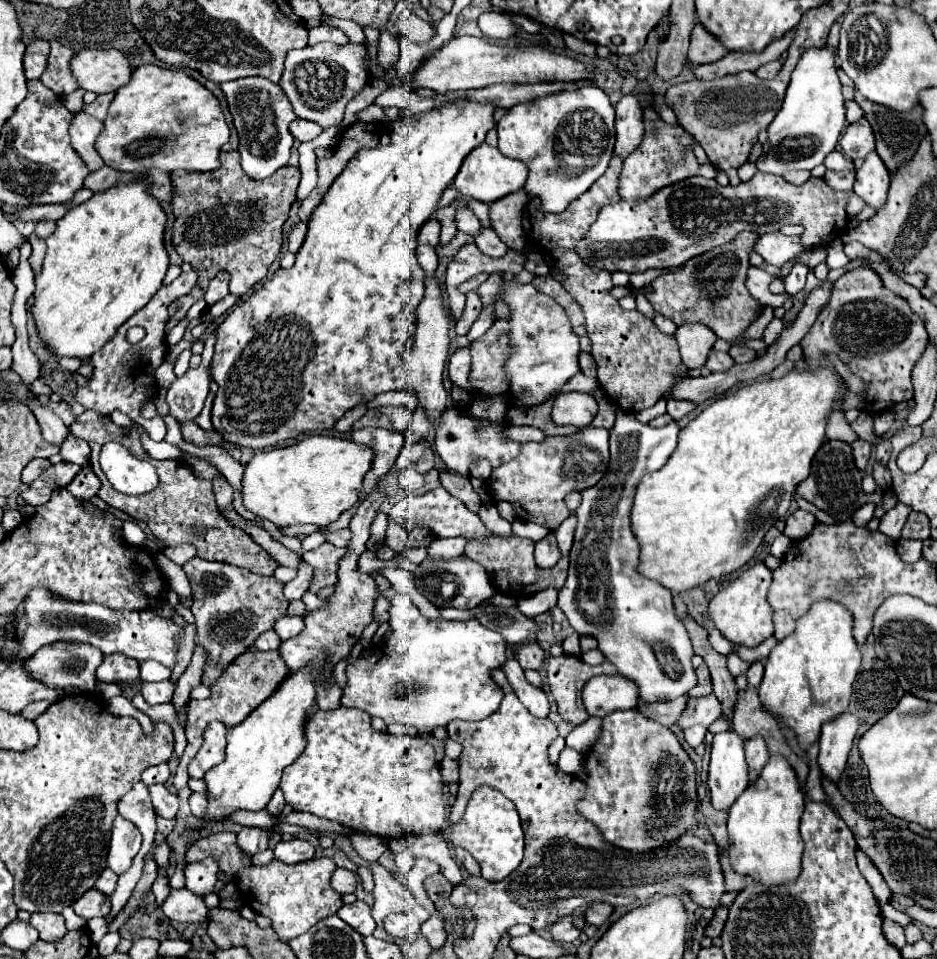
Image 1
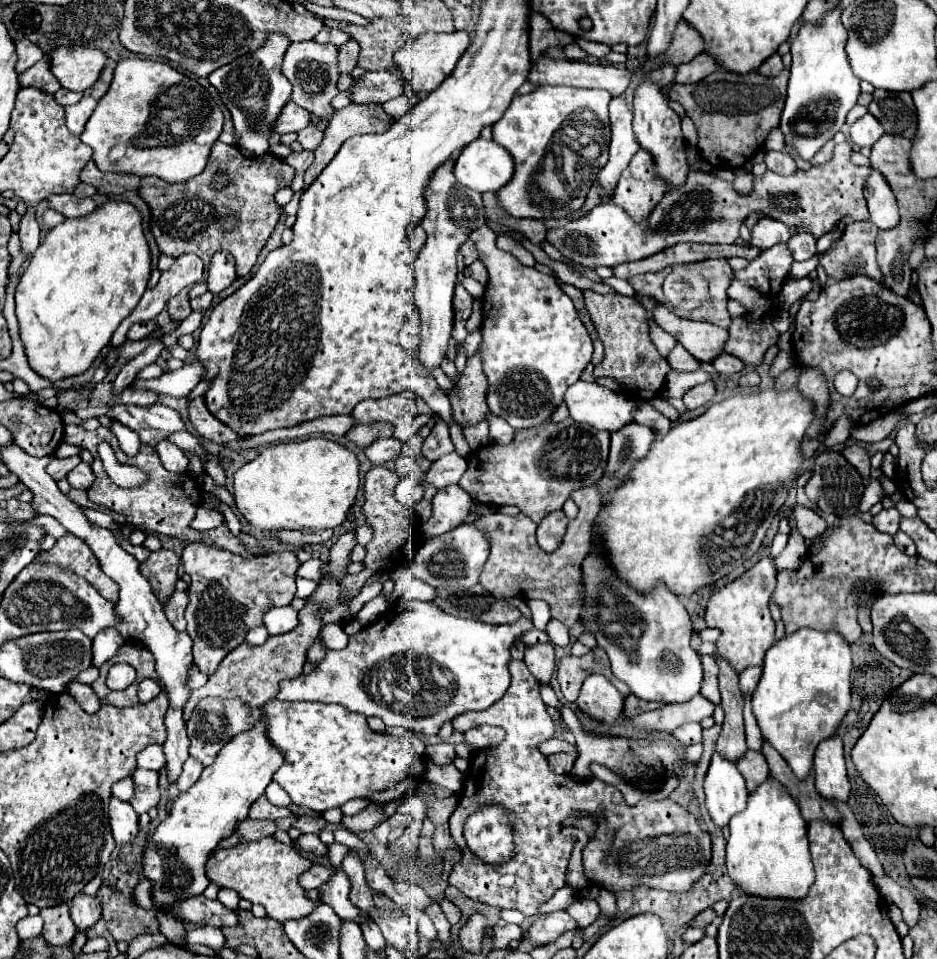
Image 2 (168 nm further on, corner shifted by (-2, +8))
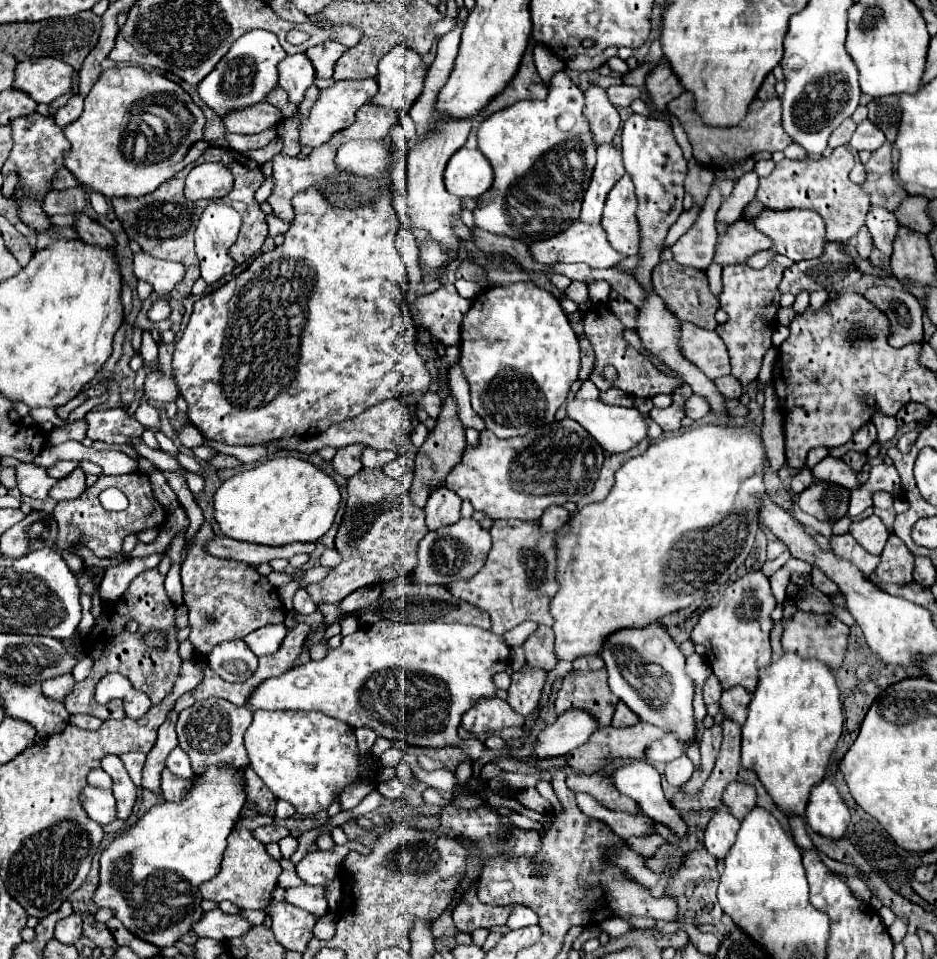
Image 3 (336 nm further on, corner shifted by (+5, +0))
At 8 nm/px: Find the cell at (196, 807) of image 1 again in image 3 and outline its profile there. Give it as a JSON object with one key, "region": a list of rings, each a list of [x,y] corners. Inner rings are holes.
{"region":[[[174,747],[170,751],[170,755],[164,761],[164,767],[170,769],[178,777],[194,777],[192,767],[190,767],[190,759],[188,759],[188,755],[180,747]]]}

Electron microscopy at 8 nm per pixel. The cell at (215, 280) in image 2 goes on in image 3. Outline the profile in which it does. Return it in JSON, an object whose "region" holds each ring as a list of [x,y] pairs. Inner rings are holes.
{"region":[[[210,203],[200,221],[198,227],[194,231],[194,247],[196,247],[196,255],[200,259],[200,277],[206,283],[216,283],[220,277],[224,277],[226,273],[230,273],[236,265],[236,261],[230,257],[230,247],[234,245],[236,237],[238,237],[238,229],[240,229],[240,215],[238,211],[230,209],[224,203]]]}

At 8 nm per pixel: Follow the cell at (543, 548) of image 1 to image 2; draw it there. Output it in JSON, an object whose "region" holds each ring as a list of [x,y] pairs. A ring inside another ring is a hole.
{"region":[[[555,511],[555,513],[549,513],[537,527],[537,543],[543,551],[547,553],[553,553],[563,537],[565,537],[565,529],[567,529],[567,517],[563,511]]]}

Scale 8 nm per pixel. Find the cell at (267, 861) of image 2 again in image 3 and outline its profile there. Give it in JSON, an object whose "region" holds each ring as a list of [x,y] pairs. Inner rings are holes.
{"region":[[[236,827],[234,833],[230,833],[230,837],[228,837],[228,847],[226,847],[226,853],[222,859],[220,873],[216,877],[212,877],[210,881],[206,881],[200,887],[200,893],[204,899],[216,901],[216,903],[228,899],[234,905],[238,905],[240,909],[262,909],[262,911],[266,911],[266,907],[270,903],[270,893],[276,887],[280,873],[282,873],[280,863],[274,861],[266,853],[264,845],[258,839],[254,839],[252,831]]]}

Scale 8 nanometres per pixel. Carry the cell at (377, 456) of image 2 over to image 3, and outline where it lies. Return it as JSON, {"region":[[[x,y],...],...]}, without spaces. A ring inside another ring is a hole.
{"region":[[[366,447],[364,453],[362,453],[362,465],[368,467],[368,469],[374,469],[374,467],[382,469],[382,467],[388,465],[394,457],[396,457],[394,451],[378,451],[378,449]]]}

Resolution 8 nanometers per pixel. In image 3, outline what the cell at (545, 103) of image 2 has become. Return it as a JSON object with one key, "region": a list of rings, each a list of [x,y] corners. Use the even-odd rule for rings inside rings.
{"region":[[[564,69],[554,73],[554,77],[548,83],[548,89],[550,91],[546,99],[518,101],[490,115],[478,127],[478,149],[494,169],[492,189],[482,193],[480,199],[476,199],[478,205],[474,209],[474,223],[484,231],[506,235],[512,239],[540,241],[558,235],[564,227],[572,225],[580,215],[578,201],[582,201],[584,189],[596,165],[596,147],[592,141],[590,127],[582,115],[584,93],[566,75]],[[562,145],[576,145],[572,149],[574,153],[570,149],[566,151]],[[534,167],[542,167],[542,183],[544,187],[548,187],[546,191],[550,195],[548,203],[544,199],[540,199],[540,203],[536,199],[530,199],[528,203],[520,203],[514,197],[516,193],[522,193],[518,185],[522,183],[522,177],[526,177],[526,173]],[[552,187],[560,187],[560,189],[556,191]],[[550,213],[554,217],[550,217]]]}

